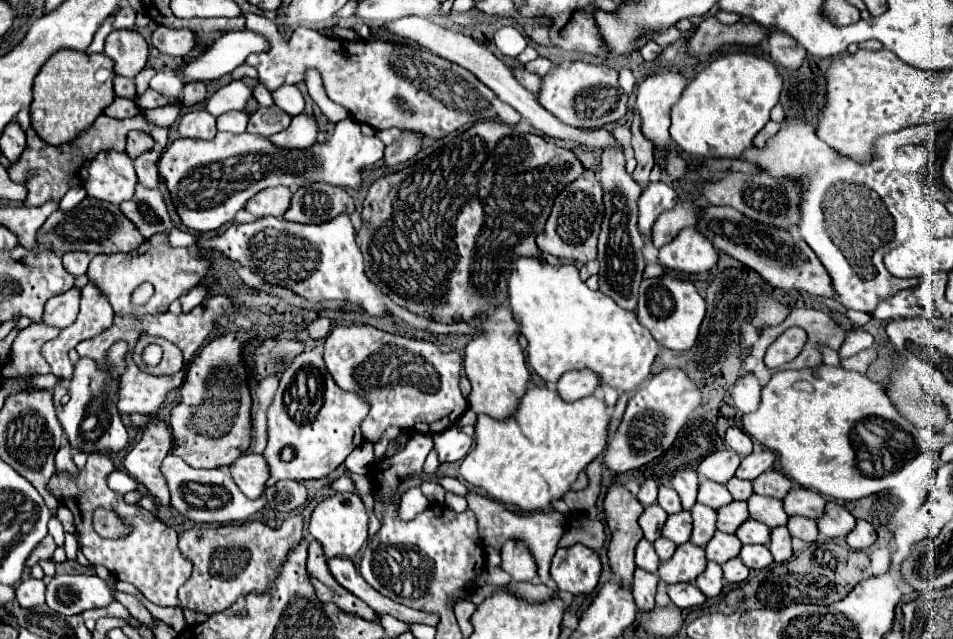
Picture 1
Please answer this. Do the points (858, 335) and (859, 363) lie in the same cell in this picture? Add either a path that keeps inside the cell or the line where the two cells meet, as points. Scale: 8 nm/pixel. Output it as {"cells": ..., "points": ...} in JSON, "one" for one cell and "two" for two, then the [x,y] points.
{"cells":"two","points":[[841,362],[843,360],[846,360],[847,358],[850,358],[851,356],[858,354],[863,350],[873,348]]}

